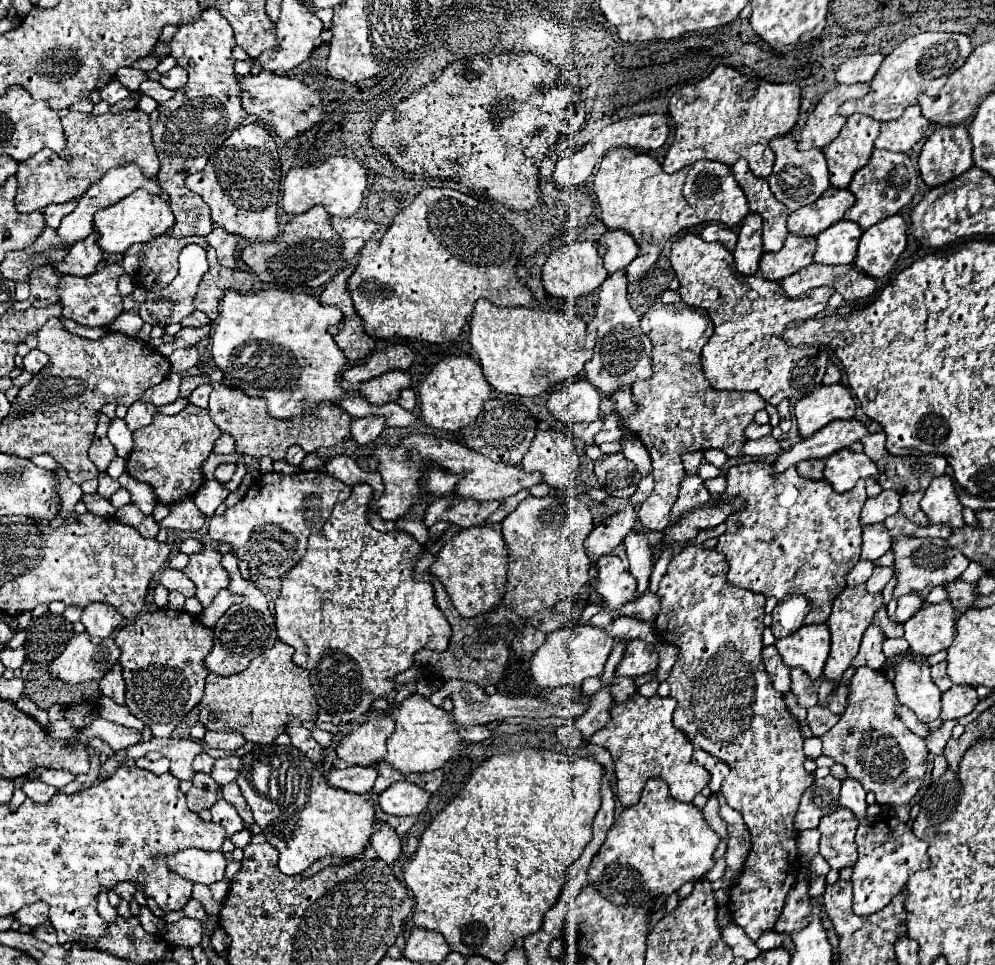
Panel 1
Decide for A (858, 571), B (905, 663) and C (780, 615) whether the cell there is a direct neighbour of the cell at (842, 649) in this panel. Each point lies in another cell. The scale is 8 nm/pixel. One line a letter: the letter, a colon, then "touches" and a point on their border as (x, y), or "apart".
A: touches (856, 585)
B: apart
C: apart

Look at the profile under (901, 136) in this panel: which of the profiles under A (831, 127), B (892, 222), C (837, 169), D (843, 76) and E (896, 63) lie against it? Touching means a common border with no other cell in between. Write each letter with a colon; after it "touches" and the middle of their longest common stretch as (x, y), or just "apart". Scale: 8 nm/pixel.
A: apart
B: apart
C: touches (877, 135)
D: apart
E: touches (901, 114)

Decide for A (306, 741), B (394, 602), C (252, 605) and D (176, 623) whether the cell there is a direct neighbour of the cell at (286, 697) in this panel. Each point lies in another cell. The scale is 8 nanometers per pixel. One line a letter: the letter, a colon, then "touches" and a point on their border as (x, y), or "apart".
A: touches (291, 720)
B: touches (302, 668)
C: touches (246, 667)
D: touches (203, 689)

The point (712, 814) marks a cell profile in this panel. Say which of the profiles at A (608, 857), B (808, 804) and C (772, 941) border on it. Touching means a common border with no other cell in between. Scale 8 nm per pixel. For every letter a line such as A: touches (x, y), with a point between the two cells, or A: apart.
A: touches (708, 825)
B: apart
C: apart

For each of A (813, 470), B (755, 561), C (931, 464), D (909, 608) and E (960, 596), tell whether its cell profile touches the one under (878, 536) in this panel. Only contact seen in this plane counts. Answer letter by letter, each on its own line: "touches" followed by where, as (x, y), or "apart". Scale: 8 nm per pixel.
A: apart
B: touches (861, 542)
C: apart
D: apart
E: apart

